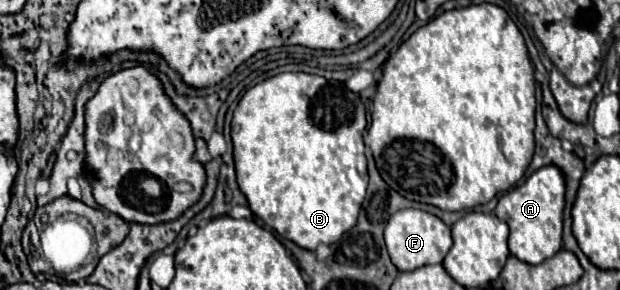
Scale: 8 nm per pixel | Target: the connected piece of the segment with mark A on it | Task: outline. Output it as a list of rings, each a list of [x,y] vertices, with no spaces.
[[[554,165],[538,169],[520,187],[510,189],[498,199],[494,215],[510,227],[508,249],[528,265],[540,265],[544,259],[562,249],[562,211],[564,211],[564,177]]]

